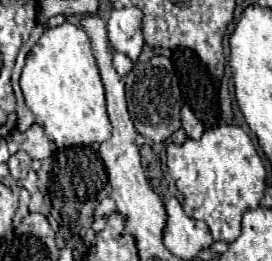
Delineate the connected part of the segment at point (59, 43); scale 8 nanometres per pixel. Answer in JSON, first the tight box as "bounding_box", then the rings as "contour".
{"bounding_box":[21,21,111,150],"contour":[[[65,21],[57,27],[45,29],[37,45],[27,55],[21,89],[25,105],[43,127],[45,135],[53,139],[57,150],[73,146],[91,146],[111,137],[111,121],[105,109],[105,91],[97,71],[87,33]]]}

